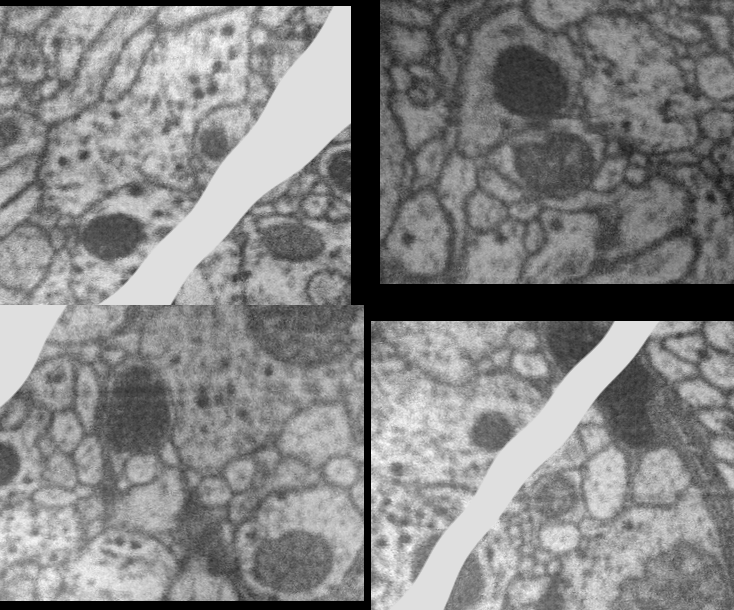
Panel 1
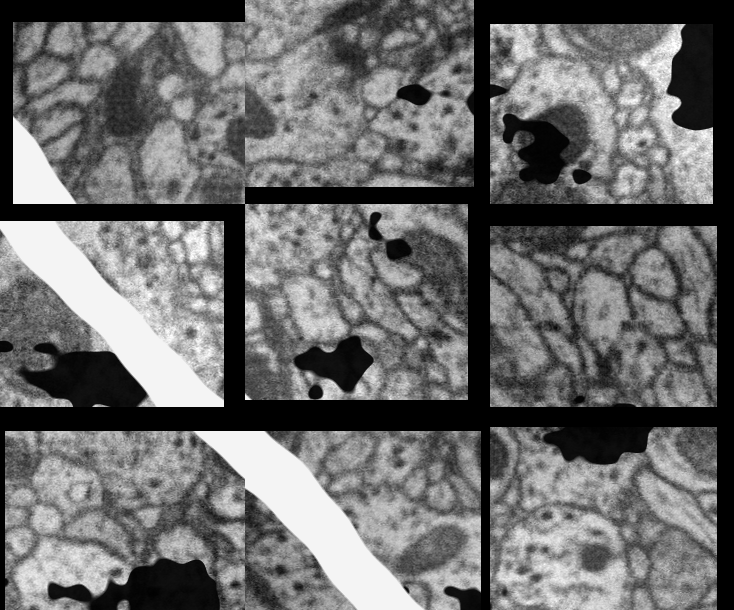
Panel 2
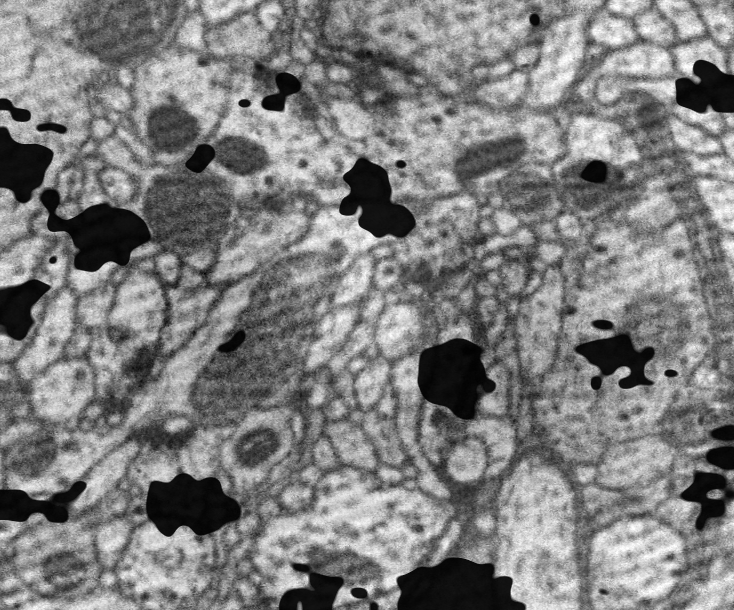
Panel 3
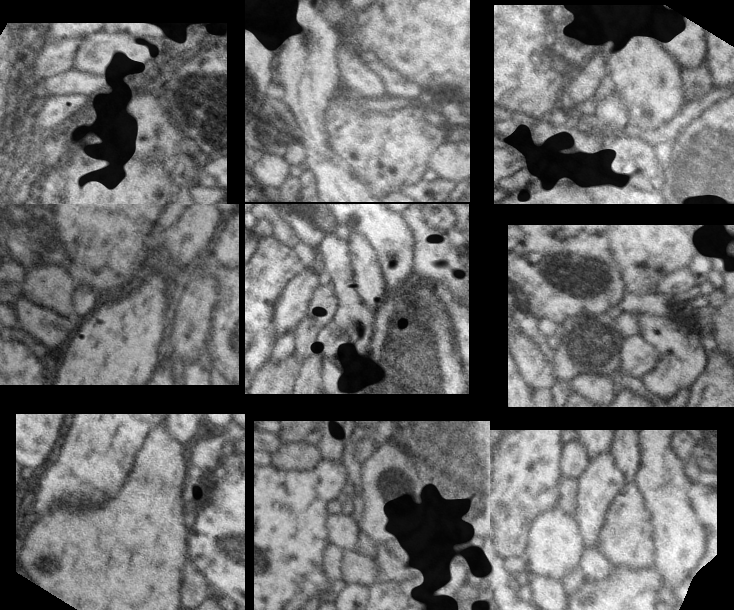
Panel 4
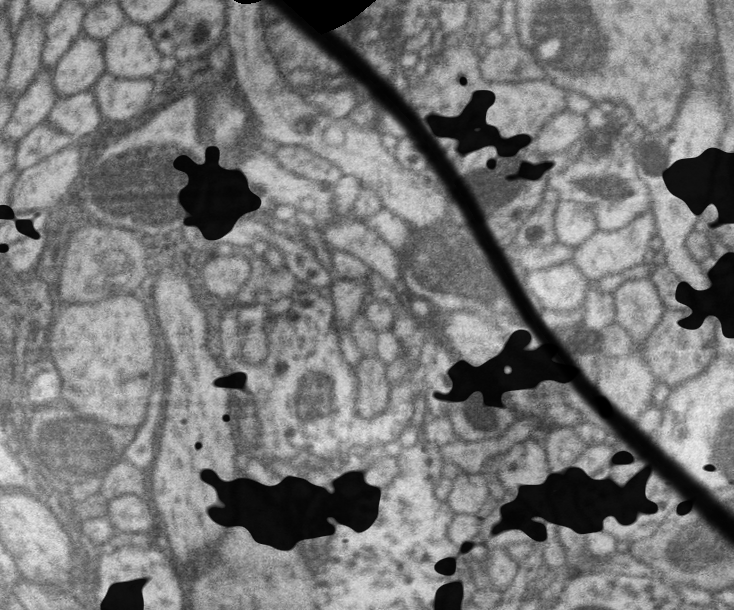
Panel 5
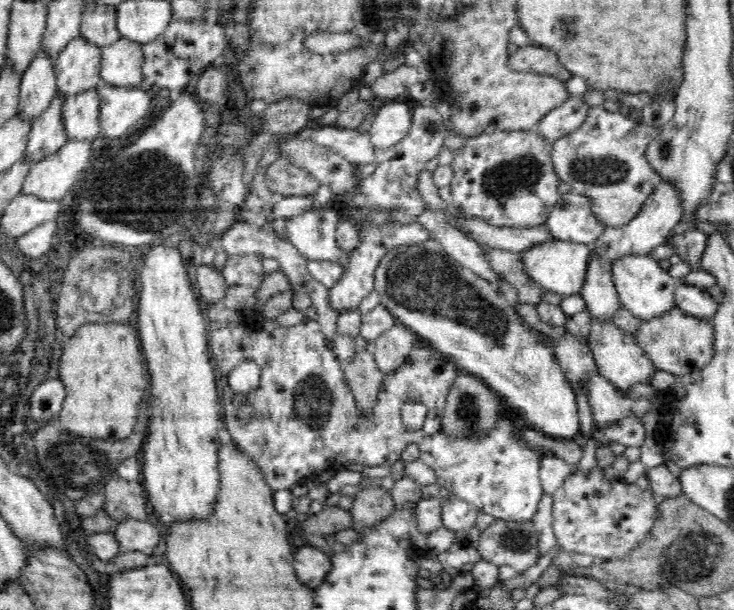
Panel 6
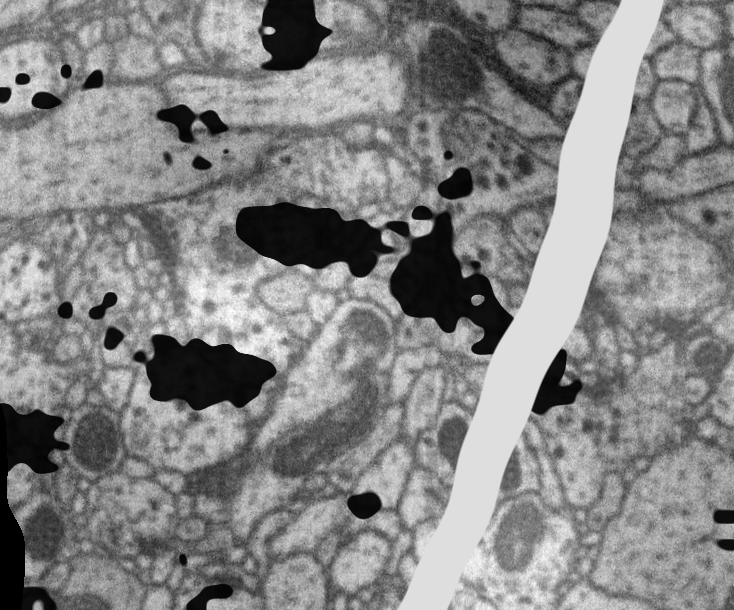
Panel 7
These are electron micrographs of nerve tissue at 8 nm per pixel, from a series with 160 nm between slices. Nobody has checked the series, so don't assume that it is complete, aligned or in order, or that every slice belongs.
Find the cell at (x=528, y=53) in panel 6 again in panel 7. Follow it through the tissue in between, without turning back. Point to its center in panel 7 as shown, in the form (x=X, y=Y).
(x=609, y=505)

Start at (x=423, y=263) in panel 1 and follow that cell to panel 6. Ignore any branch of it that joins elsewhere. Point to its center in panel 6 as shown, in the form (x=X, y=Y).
(x=652, y=226)

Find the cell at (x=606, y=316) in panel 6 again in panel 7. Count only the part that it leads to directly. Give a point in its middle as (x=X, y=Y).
(x=387, y=522)

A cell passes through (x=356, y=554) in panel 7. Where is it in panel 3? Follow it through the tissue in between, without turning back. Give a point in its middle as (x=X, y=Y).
(x=52, y=335)

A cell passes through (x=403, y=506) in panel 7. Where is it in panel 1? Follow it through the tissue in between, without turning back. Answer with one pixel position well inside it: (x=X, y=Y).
(x=418, y=124)

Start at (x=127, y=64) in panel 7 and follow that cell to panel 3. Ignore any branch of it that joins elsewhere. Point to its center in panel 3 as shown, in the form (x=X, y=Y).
(x=637, y=463)

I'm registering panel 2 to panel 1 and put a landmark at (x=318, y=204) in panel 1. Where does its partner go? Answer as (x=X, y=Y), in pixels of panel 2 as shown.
(x=430, y=492)

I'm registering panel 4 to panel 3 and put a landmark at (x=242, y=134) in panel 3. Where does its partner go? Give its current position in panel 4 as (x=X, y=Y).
(x=580, y=246)

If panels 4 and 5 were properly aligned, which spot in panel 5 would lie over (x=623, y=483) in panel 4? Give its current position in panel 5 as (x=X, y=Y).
(x=670, y=303)

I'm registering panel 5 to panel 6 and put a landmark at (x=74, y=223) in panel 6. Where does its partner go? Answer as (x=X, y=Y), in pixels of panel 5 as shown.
(x=79, y=219)

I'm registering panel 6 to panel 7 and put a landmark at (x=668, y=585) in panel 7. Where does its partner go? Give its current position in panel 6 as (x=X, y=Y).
(x=632, y=7)

